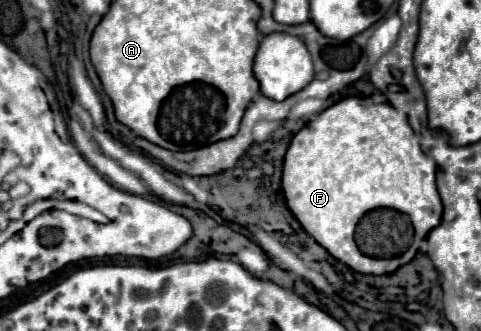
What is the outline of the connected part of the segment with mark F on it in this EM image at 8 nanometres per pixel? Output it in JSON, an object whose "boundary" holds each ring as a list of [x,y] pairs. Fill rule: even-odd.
{"boundary":[[[346,97],[346,99],[338,101],[336,105],[328,107],[326,111],[322,111],[320,115],[316,115],[310,123],[306,123],[292,137],[290,147],[286,151],[282,189],[286,195],[286,203],[288,203],[290,211],[294,213],[294,217],[300,221],[300,225],[332,257],[336,257],[338,261],[346,263],[350,269],[364,273],[364,275],[392,273],[402,265],[396,257],[394,259],[374,259],[374,257],[384,255],[384,245],[390,255],[392,235],[396,235],[394,231],[402,231],[402,229],[390,229],[390,211],[388,209],[402,211],[410,217],[412,225],[414,225],[414,243],[420,243],[422,239],[426,238],[428,231],[434,229],[442,219],[442,201],[440,201],[440,195],[436,189],[436,163],[422,153],[418,137],[414,135],[406,113],[388,105],[388,99],[380,105],[376,105],[370,97]]]}

